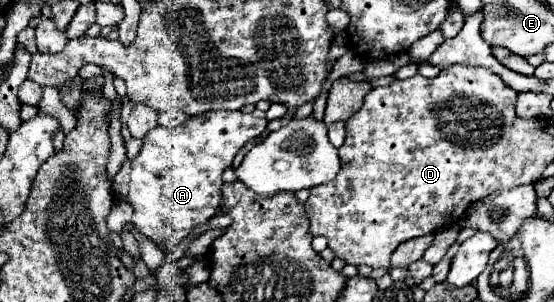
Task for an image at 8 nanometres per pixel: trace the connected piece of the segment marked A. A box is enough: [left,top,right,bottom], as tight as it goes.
[128,110,268,246]

